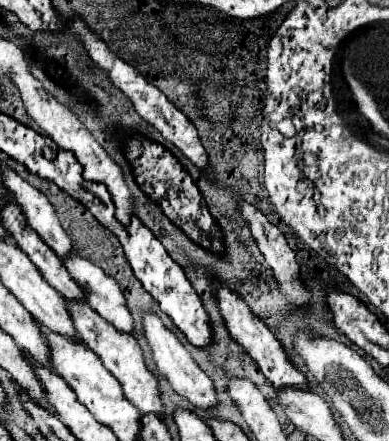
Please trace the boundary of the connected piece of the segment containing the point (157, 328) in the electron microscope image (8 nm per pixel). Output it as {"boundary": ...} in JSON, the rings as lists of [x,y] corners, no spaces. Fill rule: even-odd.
{"boundary":[[[143,314],[143,326],[145,326],[145,336],[147,336],[147,342],[153,350],[153,358],[157,362],[157,368],[159,368],[159,374],[165,376],[169,380],[169,384],[173,386],[173,390],[187,398],[195,408],[201,408],[201,410],[213,410],[219,406],[219,400],[217,400],[217,392],[215,392],[215,386],[211,382],[211,378],[197,366],[197,362],[191,358],[191,354],[187,352],[187,348],[179,342],[179,338],[167,330],[161,322],[159,316],[155,314]]]}

